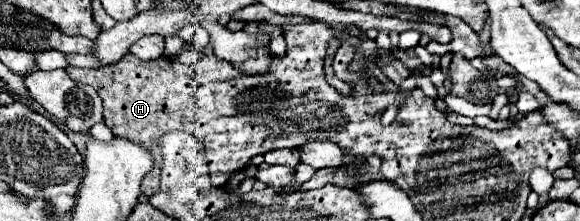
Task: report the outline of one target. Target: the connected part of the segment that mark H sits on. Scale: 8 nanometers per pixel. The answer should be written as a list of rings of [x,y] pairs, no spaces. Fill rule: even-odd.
[[[323,22],[283,24],[279,28],[287,52],[285,56],[271,56],[271,70],[267,74],[255,74],[255,78],[251,78],[251,74],[239,74],[229,62],[215,56],[201,56],[199,62],[183,66],[171,58],[143,62],[133,54],[125,54],[119,62],[105,68],[87,70],[69,66],[65,72],[71,80],[97,90],[105,104],[105,124],[115,136],[127,136],[155,152],[155,166],[141,184],[145,196],[153,196],[155,190],[159,190],[163,166],[159,140],[175,130],[187,132],[203,144],[211,184],[223,186],[233,172],[249,166],[255,154],[287,148],[287,122],[295,122],[295,126],[299,126],[299,122],[307,122],[307,126],[313,124],[313,118],[305,118],[305,112],[287,110],[301,102],[313,102],[315,96],[321,94],[321,90],[315,88],[327,84],[323,60],[329,40],[337,38],[337,34]],[[273,124],[277,124],[277,128],[273,128]]]

